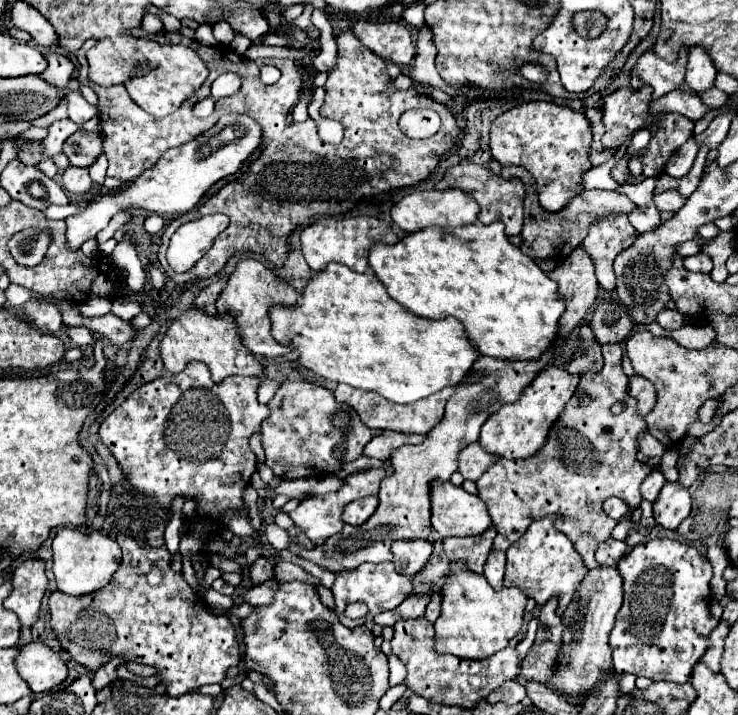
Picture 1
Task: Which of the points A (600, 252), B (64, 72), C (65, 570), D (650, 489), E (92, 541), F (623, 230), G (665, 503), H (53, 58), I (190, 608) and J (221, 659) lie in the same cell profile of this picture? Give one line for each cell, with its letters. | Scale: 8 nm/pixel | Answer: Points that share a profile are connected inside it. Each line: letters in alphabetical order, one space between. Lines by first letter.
A F
B H
C E
D
G
I J

